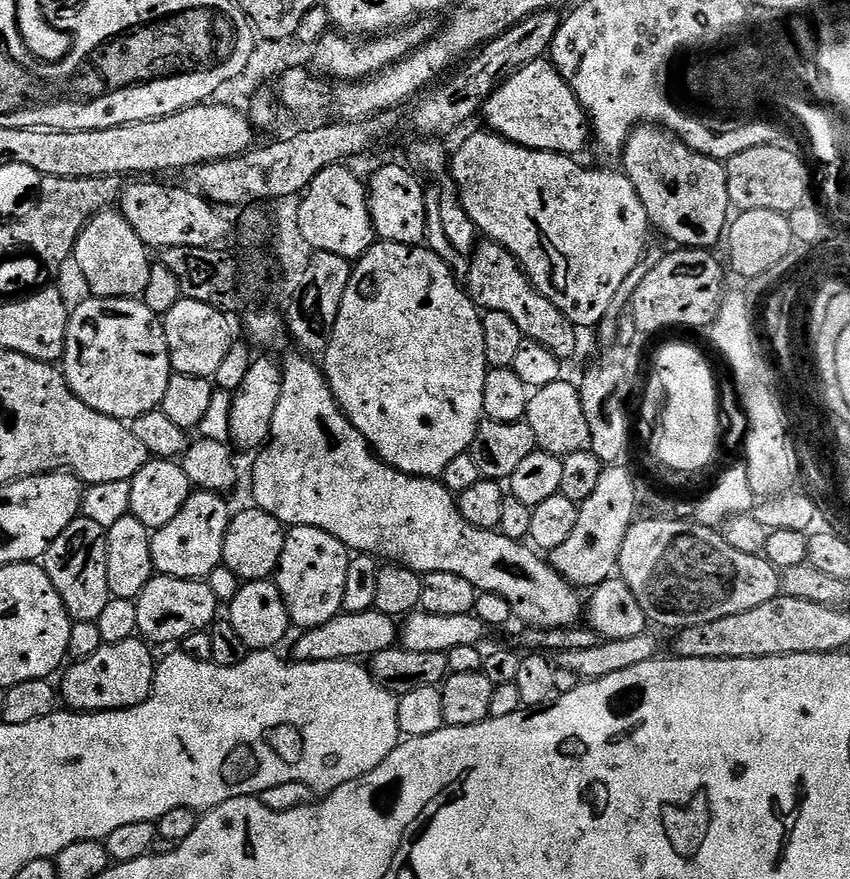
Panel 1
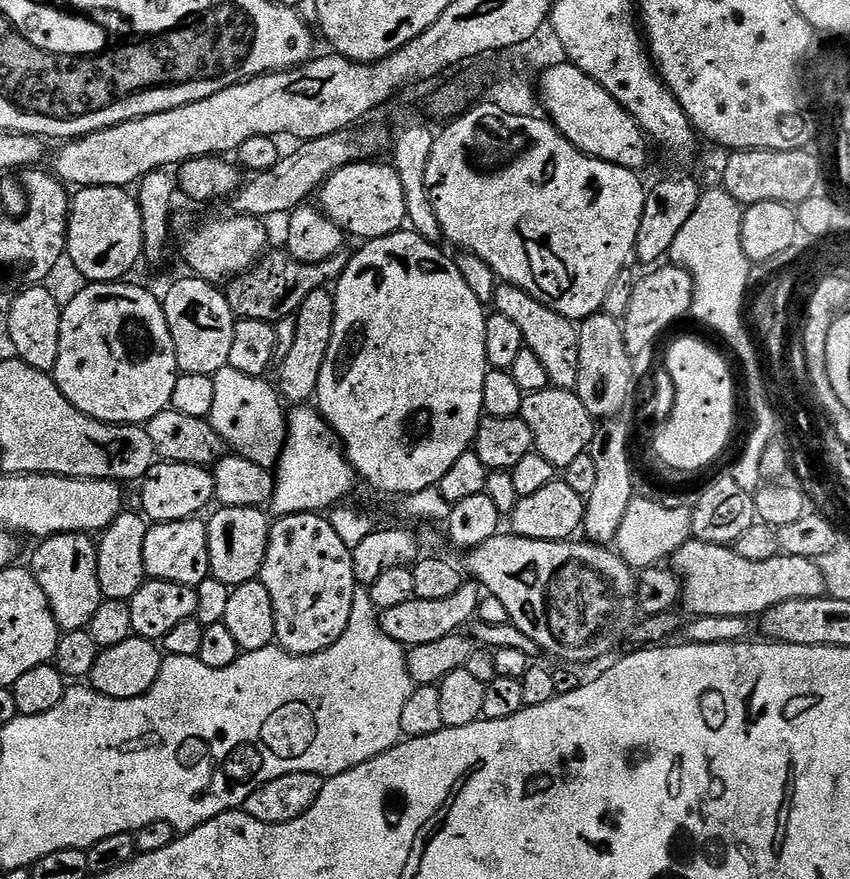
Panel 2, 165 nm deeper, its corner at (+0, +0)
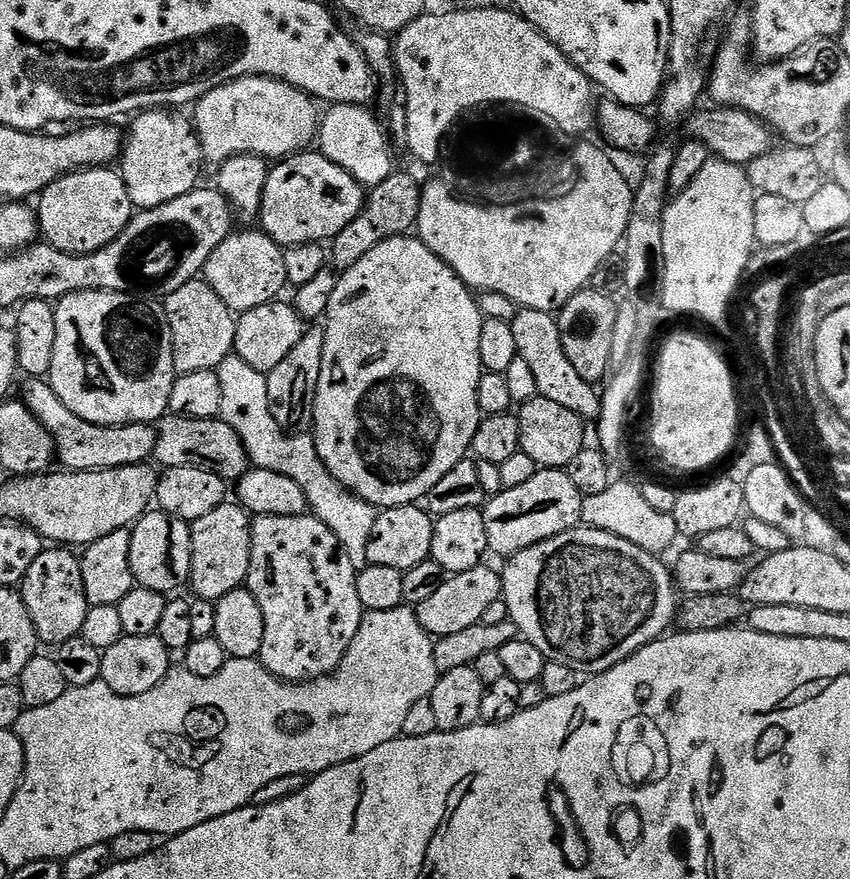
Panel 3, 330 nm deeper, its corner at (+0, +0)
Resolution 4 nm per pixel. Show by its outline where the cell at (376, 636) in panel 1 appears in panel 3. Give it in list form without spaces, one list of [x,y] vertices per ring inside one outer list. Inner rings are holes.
[[[482,562],[477,568],[449,575],[431,598],[415,605],[414,611],[421,626],[428,631],[428,635],[439,638],[479,624],[482,614],[486,614],[488,607],[498,602],[503,595],[503,575],[497,569],[495,572],[494,569],[487,568],[487,563]]]

